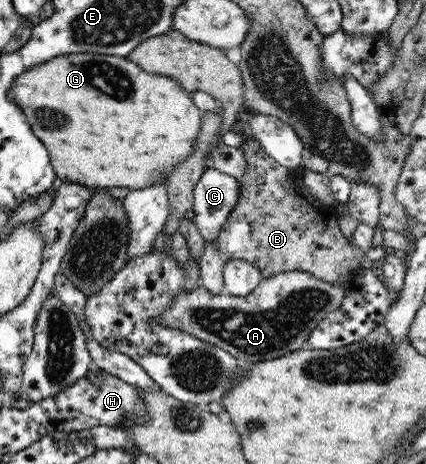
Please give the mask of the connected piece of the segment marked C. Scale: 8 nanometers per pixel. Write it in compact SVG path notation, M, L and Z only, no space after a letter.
M207 168L196 181L193 190L194 222L205 243L215 242L235 205L239 201L238 180Z

